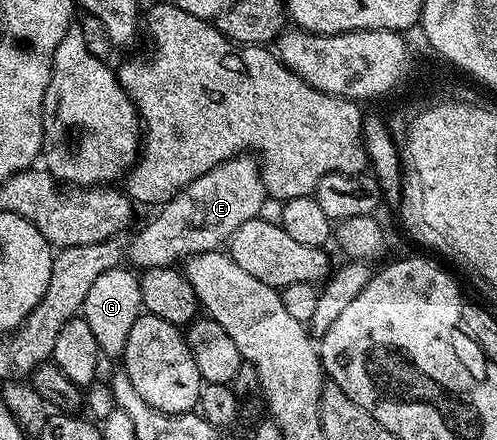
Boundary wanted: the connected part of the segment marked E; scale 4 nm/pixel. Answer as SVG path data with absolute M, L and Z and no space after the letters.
M251 155L224 160L214 166L214 170L190 182L190 186L157 211L160 213L132 241L127 241L127 263L136 270L171 268L189 256L217 251L232 239L234 230L238 230L242 222L250 222L261 215L265 199L260 166Z

